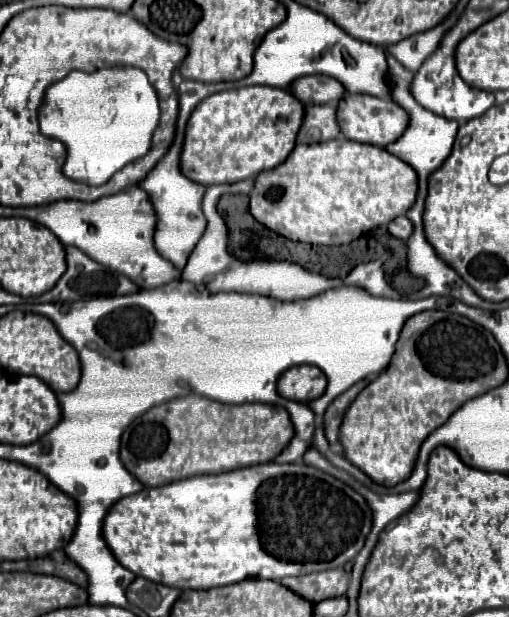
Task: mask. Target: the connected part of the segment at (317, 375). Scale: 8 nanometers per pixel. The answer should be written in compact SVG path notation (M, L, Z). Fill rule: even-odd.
M314 365L290 367L280 375L276 389L284 399L308 403L326 391L326 375Z

